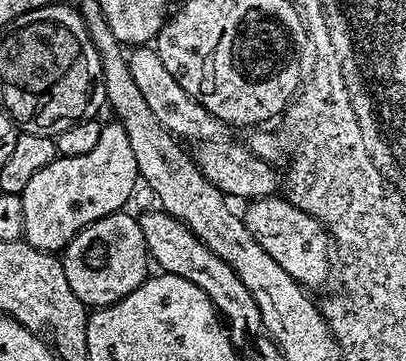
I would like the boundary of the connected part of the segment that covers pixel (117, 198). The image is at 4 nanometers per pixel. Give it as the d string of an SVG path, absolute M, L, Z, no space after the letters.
M119 121L105 122L100 128L100 136L98 137L98 145L94 145L94 149L90 149L90 153L82 153L82 157L58 157L50 165L46 165L46 169L38 169L38 173L34 173L34 177L30 177L30 185L26 185L26 189L21 193L22 201L22 221L24 222L23 242L29 243L31 247L37 247L40 251L49 253L63 252L68 242L76 236L83 227L90 225L94 221L98 221L102 217L106 217L115 211L123 211L129 205L128 198L132 195L136 183L138 187L138 165L134 161L134 153L130 150L130 137L126 137L126 129L122 129Z

